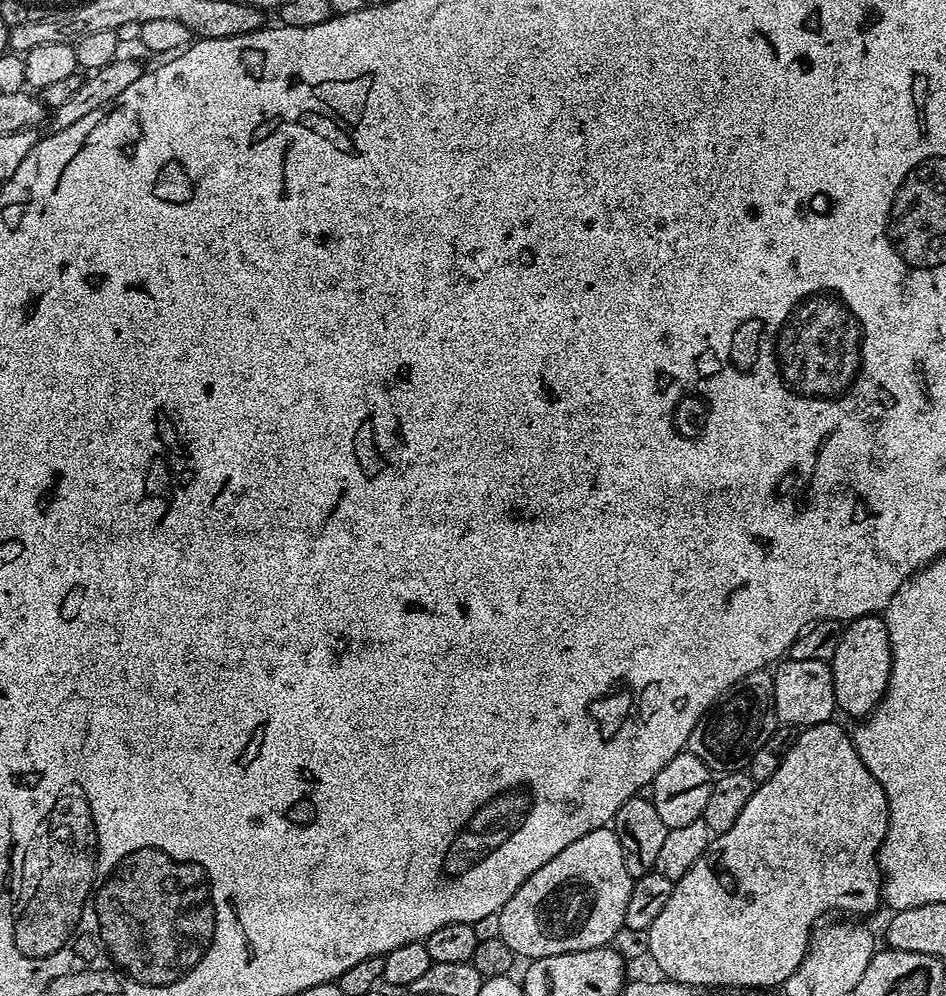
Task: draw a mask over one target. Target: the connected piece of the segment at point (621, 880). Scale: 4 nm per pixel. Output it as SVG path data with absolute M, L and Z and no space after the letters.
M611 827L582 834L578 842L570 842L562 854L554 854L554 858L550 858L542 870L534 870L534 874L530 874L530 878L518 886L506 906L499 911L500 938L517 957L528 956L529 961L611 945L612 939L624 928L626 905L630 903L633 883L634 878L626 868L622 846Z

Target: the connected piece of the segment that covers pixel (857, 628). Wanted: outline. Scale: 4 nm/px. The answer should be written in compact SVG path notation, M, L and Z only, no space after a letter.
M880 614L847 621L843 630L838 650L834 650L834 658L830 662L836 707L841 713L849 712L855 718L867 718L883 698L890 678L890 634L886 630L884 617Z

